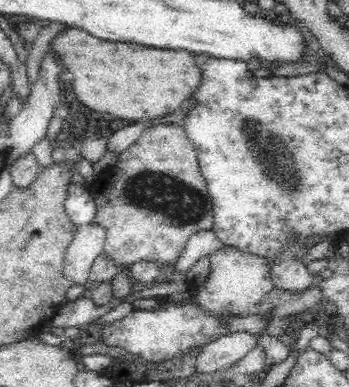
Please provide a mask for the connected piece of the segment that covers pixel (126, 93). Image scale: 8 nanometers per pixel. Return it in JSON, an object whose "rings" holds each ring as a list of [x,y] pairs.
{"rings":[[[81,28],[67,29],[52,42],[53,49],[59,53],[65,69],[73,73],[72,84],[77,98],[91,110],[111,114],[132,122],[161,118],[175,112],[190,98],[199,92],[199,86],[205,74],[204,65],[197,65],[195,55],[185,51],[167,51],[151,49],[125,42],[108,42],[99,39]]]}

